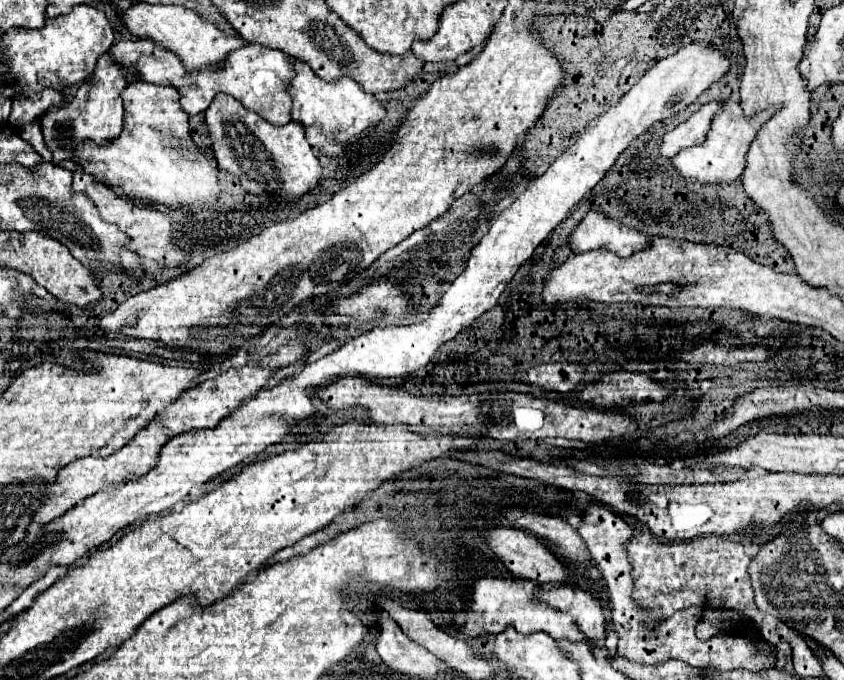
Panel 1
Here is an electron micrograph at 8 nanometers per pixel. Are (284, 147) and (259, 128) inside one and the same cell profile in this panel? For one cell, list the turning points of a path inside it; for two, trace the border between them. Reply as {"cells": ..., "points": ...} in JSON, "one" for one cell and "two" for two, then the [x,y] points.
{"cells":"one","points":[[271,142]]}

